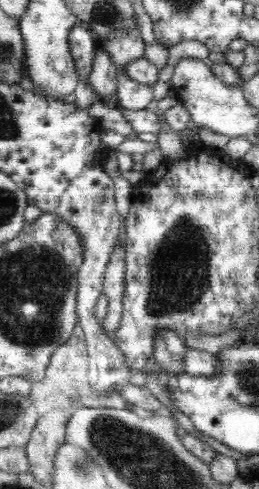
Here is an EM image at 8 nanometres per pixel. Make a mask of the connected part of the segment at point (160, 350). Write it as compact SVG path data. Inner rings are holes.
M162 329L154 337L153 361L158 363L161 371L176 375L176 373L186 373L182 357L188 351L188 347L175 331Z

